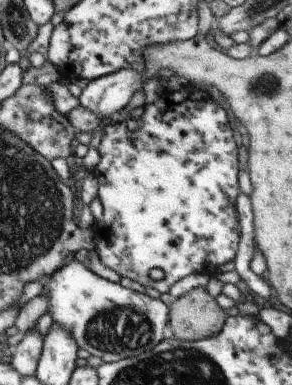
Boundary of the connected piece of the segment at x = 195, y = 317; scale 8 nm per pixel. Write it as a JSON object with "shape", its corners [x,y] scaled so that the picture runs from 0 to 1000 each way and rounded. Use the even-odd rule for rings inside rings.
{"shape":[[[671,743],[579,790],[582,860],[603,881],[671,886],[760,860],[767,805],[695,743]]]}

